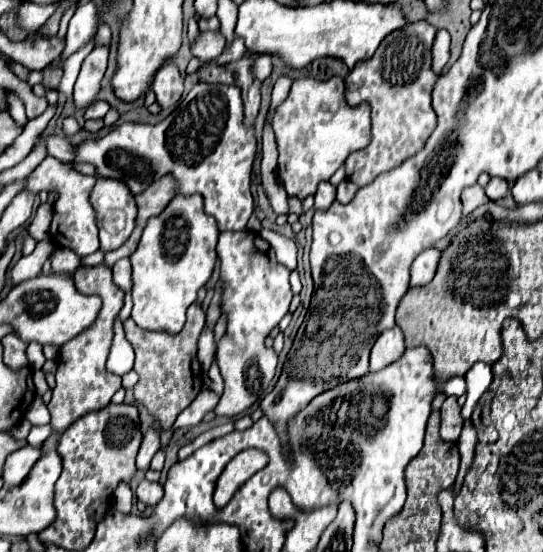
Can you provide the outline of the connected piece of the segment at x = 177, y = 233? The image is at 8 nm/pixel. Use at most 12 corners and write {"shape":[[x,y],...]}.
{"shape":[[174,196],[132,262],[132,320],[178,334],[220,230]]}

